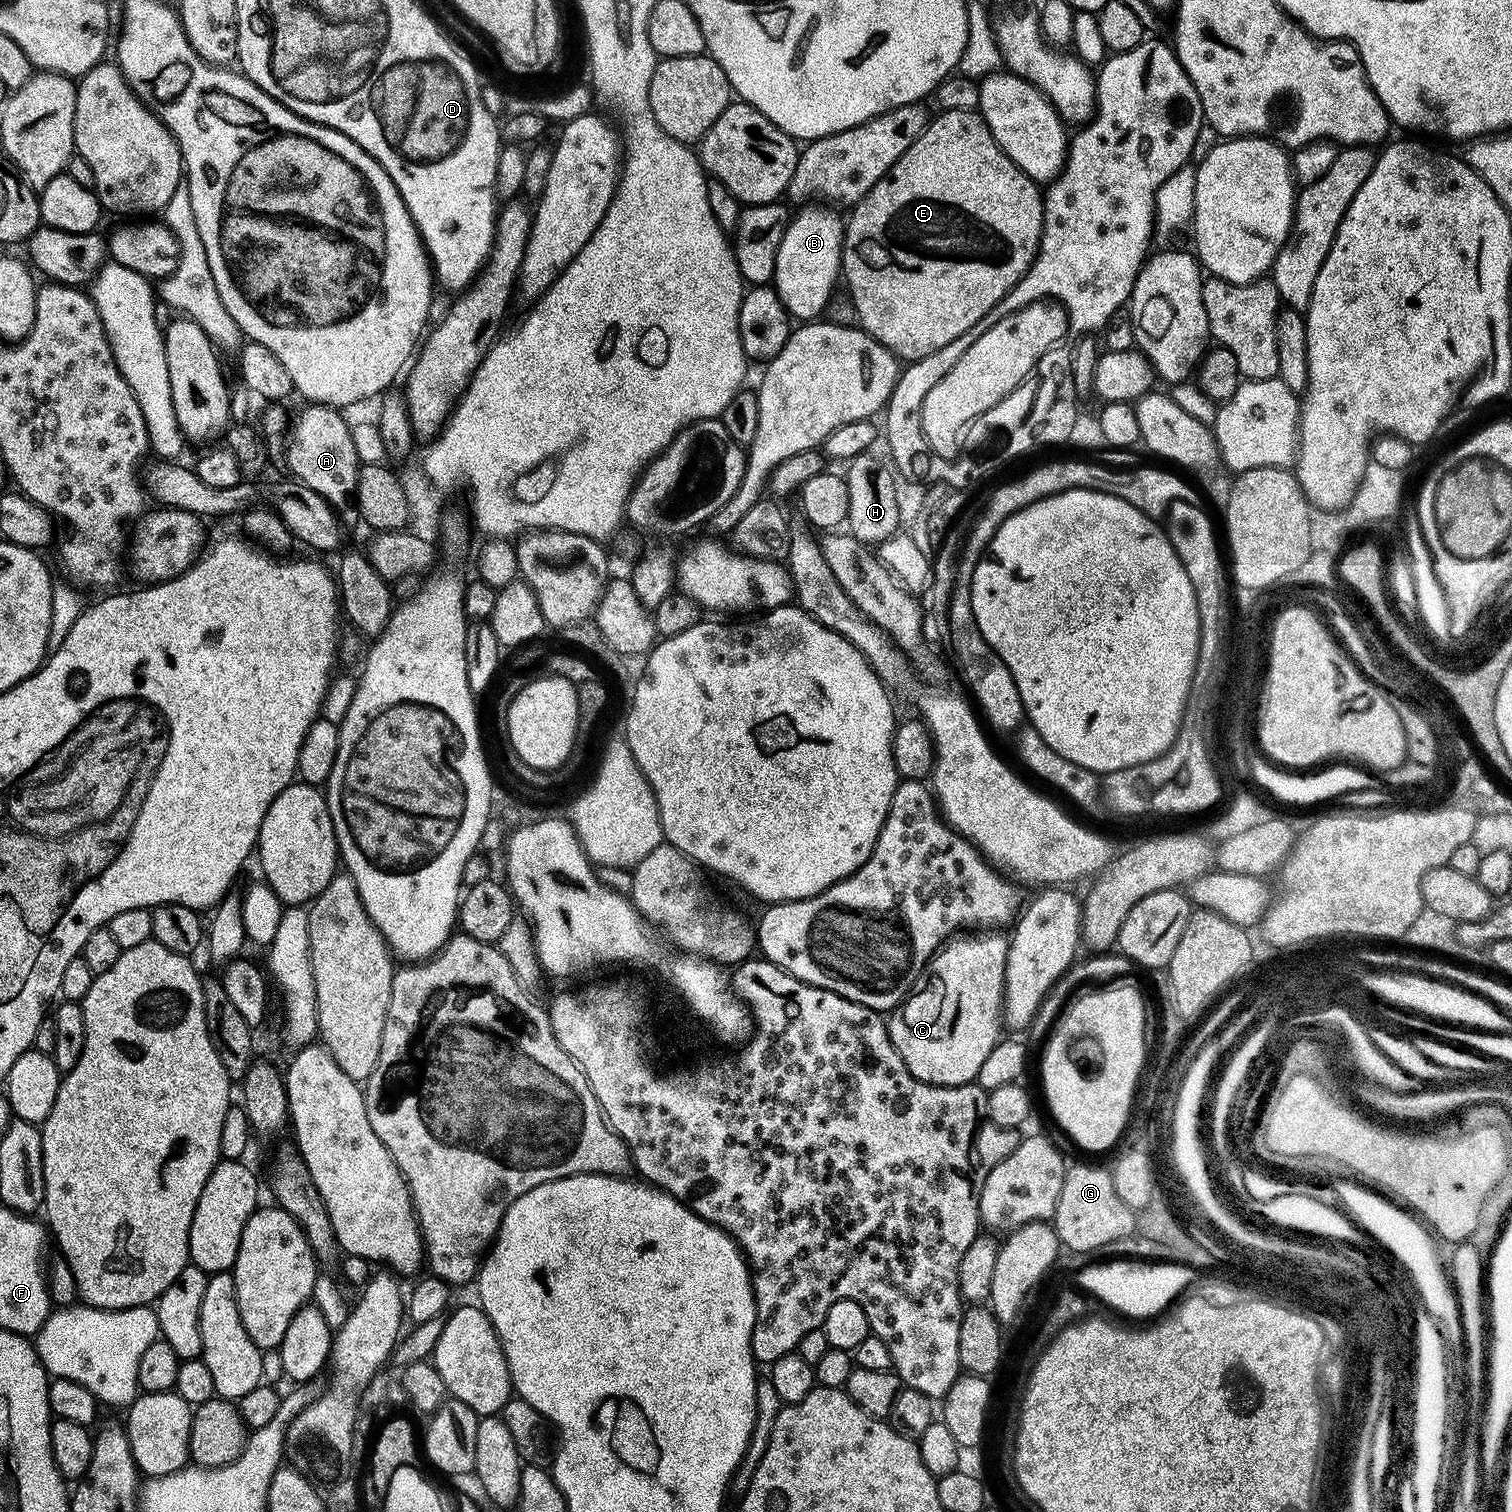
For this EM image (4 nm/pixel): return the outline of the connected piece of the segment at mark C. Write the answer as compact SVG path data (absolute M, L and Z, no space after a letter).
M976 934L973 940L957 939L945 943L928 961L926 975L919 987L899 1008L893 1008L887 1017L888 1036L902 1062L906 1062L908 1073L914 1078L927 1084L944 1084L948 1088L956 1084L971 1084L978 1070L982 1070L982 1062L986 1062L990 1050L994 1050L996 1043L1002 1039L1000 1028L1004 1014L1004 979L1009 937L1000 935L1004 934Z

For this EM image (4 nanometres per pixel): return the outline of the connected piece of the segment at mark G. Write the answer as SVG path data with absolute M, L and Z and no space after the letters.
M1076 1164L1067 1169L1062 1190L1057 1200L1058 1210L1050 1223L1056 1230L1061 1245L1072 1252L1104 1250L1108 1243L1118 1242L1135 1233L1138 1216L1133 1208L1126 1206L1116 1189L1116 1178L1111 1171L1095 1168L1092 1164Z

